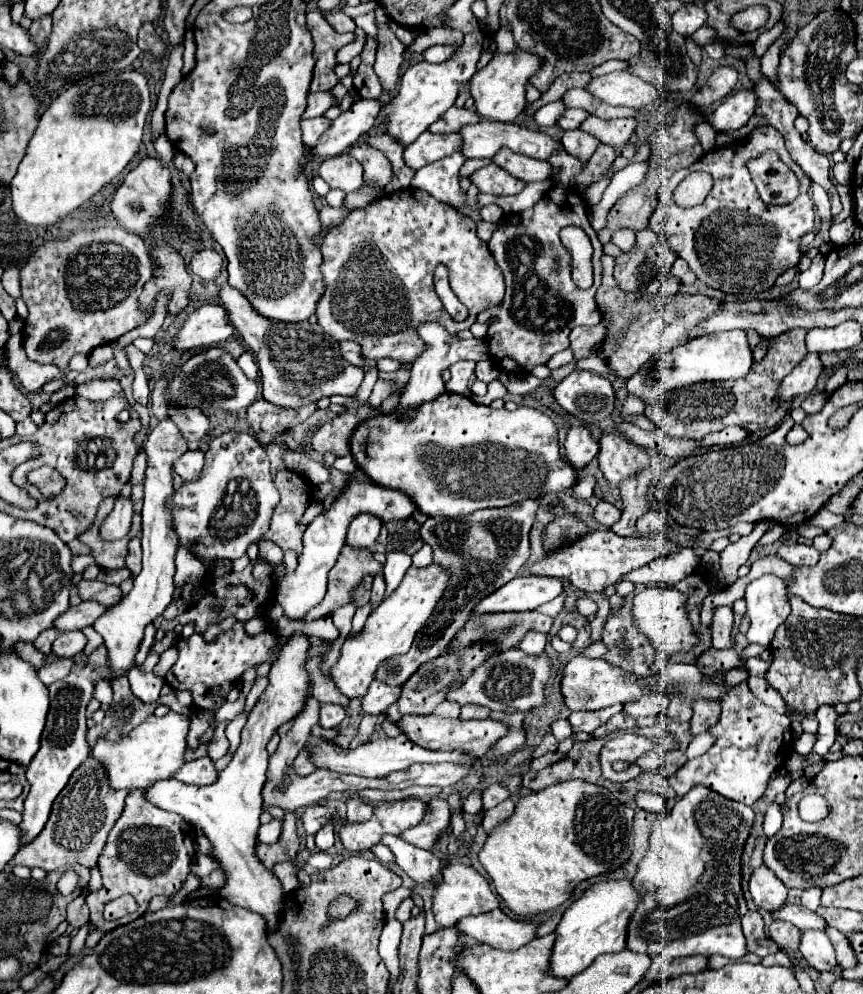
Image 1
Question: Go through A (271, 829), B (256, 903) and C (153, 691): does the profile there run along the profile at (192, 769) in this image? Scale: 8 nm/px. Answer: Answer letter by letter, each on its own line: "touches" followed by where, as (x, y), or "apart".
A: apart
B: touches (196, 785)
C: apart

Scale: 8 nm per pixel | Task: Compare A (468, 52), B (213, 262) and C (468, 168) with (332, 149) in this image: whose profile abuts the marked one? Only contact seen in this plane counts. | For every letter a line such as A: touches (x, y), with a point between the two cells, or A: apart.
A: touches (377, 116)
B: apart
C: apart

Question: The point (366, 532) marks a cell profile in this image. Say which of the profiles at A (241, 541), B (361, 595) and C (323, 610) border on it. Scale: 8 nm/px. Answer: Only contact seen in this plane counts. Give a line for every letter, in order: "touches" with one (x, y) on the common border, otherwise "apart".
A: apart
B: apart
C: touches (355, 548)

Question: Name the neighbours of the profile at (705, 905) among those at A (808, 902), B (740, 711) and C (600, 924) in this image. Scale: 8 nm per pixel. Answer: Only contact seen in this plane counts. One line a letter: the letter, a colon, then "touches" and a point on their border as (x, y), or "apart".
A: apart
B: touches (718, 793)
C: touches (635, 910)

